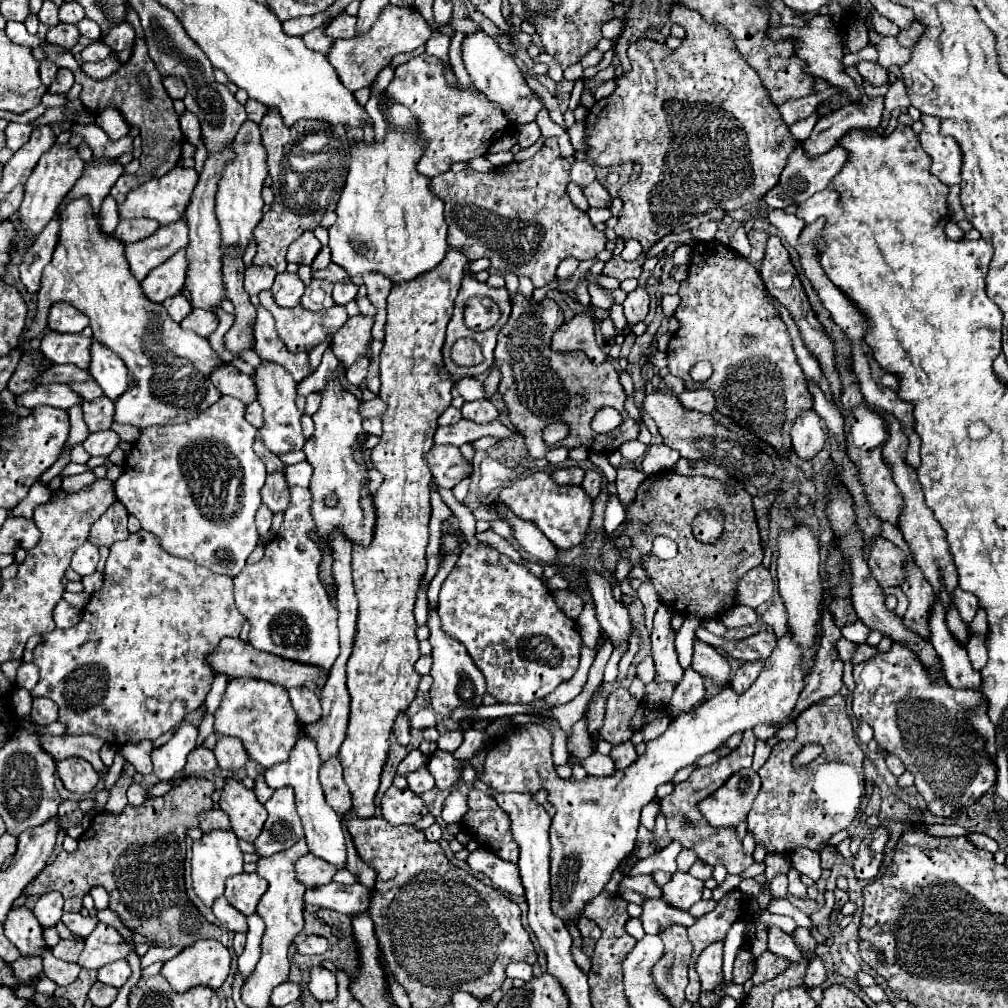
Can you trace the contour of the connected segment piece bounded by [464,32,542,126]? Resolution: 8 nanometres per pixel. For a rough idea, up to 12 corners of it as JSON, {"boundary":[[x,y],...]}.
{"boundary":[[488,34],[464,40],[464,66],[514,126],[542,102]]}

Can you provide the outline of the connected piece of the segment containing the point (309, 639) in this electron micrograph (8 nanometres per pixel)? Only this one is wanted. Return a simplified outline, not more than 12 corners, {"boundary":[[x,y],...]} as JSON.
{"boundary":[[312,466],[284,468],[290,504],[260,562],[234,578],[250,644],[318,666],[340,652],[320,584]]}

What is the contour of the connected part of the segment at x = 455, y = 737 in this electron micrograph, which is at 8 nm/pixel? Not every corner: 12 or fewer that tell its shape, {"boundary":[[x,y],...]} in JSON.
{"boundary":[[461,730],[446,731],[437,749],[454,752],[463,741]]}

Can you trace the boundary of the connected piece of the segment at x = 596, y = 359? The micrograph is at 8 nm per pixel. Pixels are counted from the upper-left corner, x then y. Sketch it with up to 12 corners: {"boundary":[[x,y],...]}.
{"boundary":[[586,310],[552,336],[552,352],[582,350],[594,364],[606,354],[594,340],[594,314]]}

